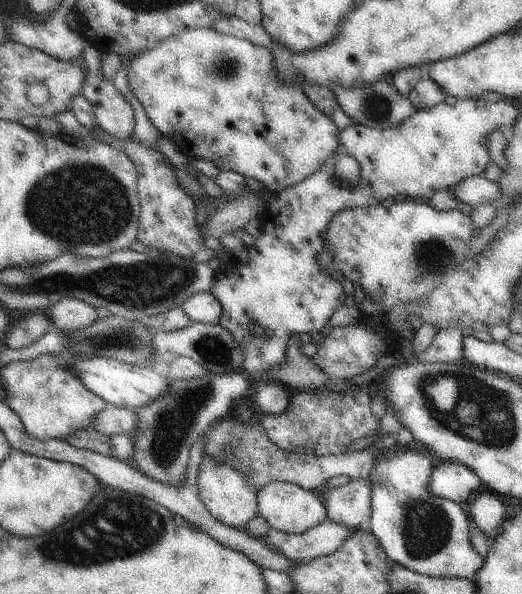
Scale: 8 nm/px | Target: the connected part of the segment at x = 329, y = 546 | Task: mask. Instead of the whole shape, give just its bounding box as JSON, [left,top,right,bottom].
[261,518,357,562]

